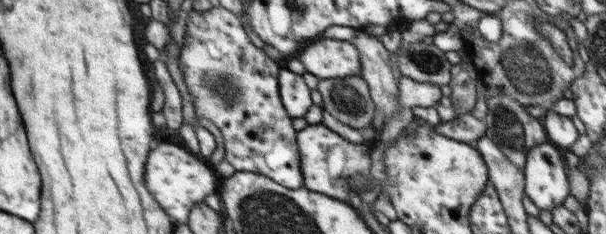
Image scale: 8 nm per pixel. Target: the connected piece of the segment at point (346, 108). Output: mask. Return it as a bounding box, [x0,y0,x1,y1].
[317,75,375,128]

